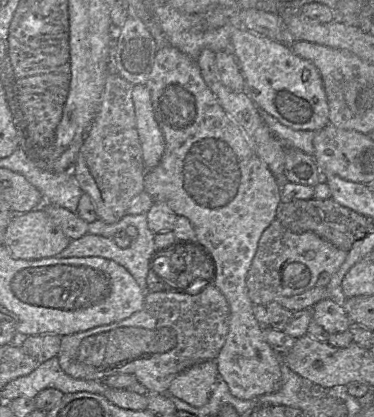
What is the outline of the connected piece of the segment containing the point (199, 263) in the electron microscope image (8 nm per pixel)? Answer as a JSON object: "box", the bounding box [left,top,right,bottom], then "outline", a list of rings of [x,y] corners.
{"box":[151,243,215,294],"outline":[[[199,243],[179,245],[156,252],[152,259],[151,270],[155,273],[156,292],[179,292],[188,294],[189,290],[212,284],[215,265],[210,253]]]}

